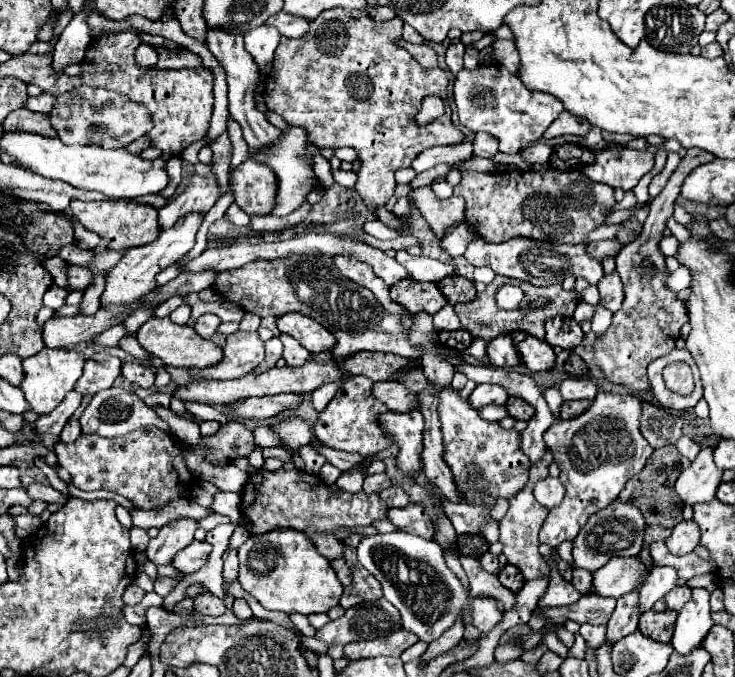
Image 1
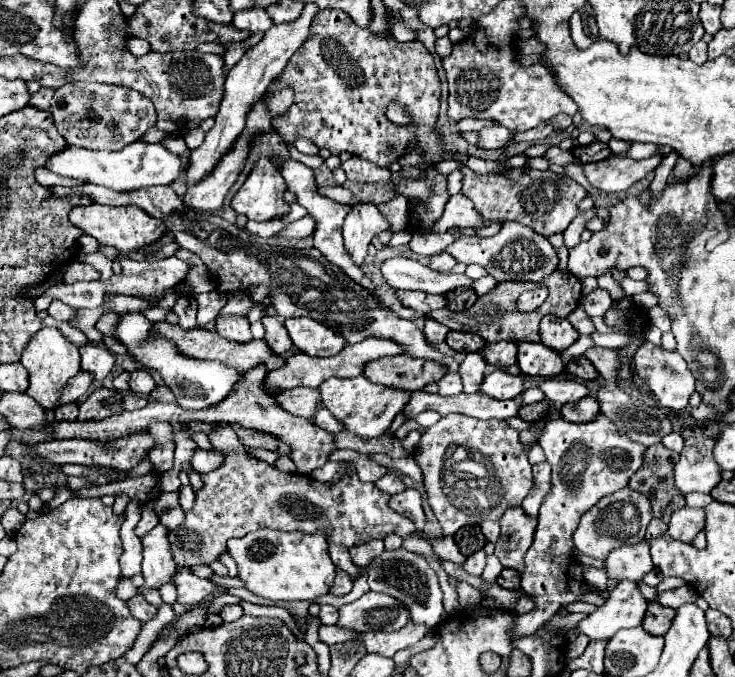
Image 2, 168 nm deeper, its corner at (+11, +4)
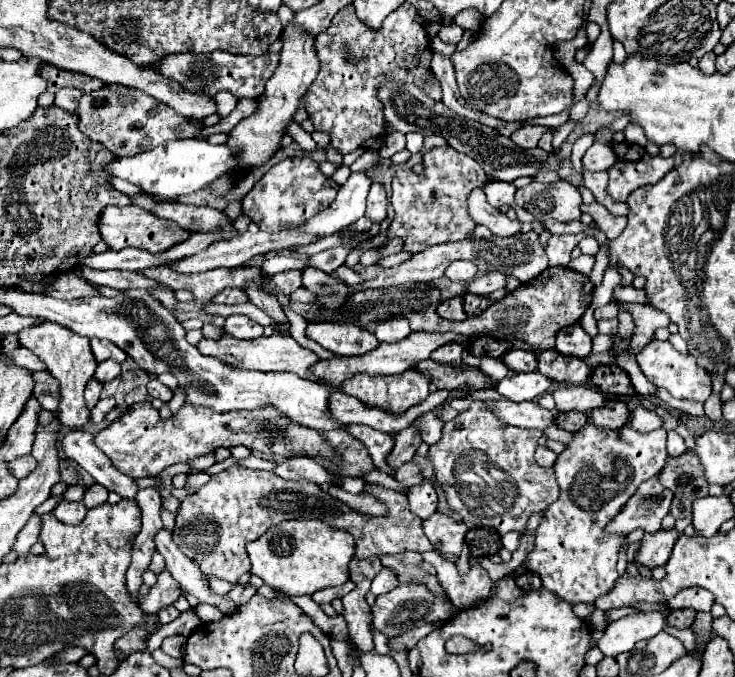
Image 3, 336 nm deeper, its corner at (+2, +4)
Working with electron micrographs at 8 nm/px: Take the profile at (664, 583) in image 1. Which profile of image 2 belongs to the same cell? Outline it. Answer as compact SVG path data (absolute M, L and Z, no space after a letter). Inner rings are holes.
M622 580L610 590L608 600L596 612L578 622L576 630L592 640L608 640L622 628L640 626L646 606L648 602L640 592L640 584Z

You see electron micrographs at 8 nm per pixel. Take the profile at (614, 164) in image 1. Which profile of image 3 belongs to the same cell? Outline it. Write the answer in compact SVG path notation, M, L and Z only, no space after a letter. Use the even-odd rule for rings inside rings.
M643 156L637 162L619 160L609 170L609 196L615 202L625 202L629 194L641 186L657 184L669 170L673 170L675 158L661 158L661 156Z

